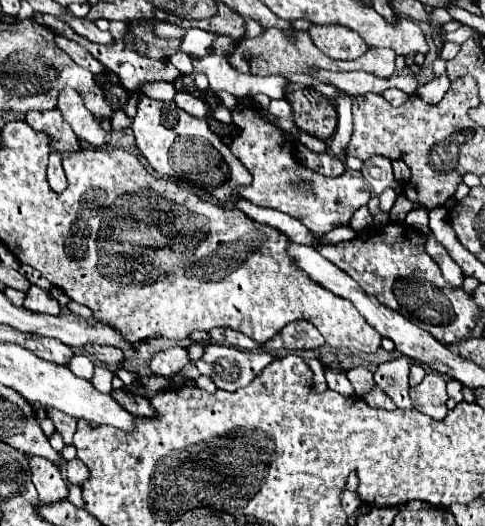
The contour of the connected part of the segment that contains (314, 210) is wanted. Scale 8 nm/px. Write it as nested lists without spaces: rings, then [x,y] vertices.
[[[250,107],[232,111],[232,119],[242,129],[242,133],[230,145],[230,149],[254,177],[252,185],[240,189],[240,195],[250,203],[288,213],[306,225],[312,233],[326,233],[334,227],[346,227],[354,211],[368,205],[370,189],[362,177],[352,175],[350,171],[344,171],[342,177],[324,177],[304,169],[292,157],[294,137],[282,133],[258,109]]]

